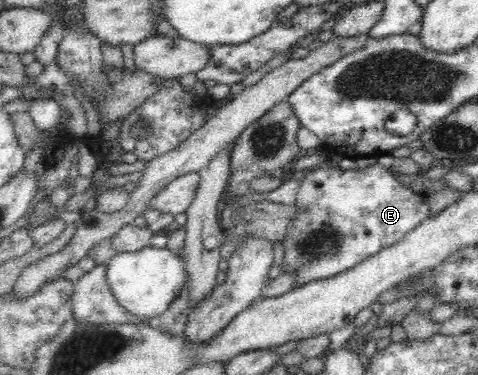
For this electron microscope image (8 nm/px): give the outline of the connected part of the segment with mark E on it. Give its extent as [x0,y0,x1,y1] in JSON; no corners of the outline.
[281,162,430,286]

